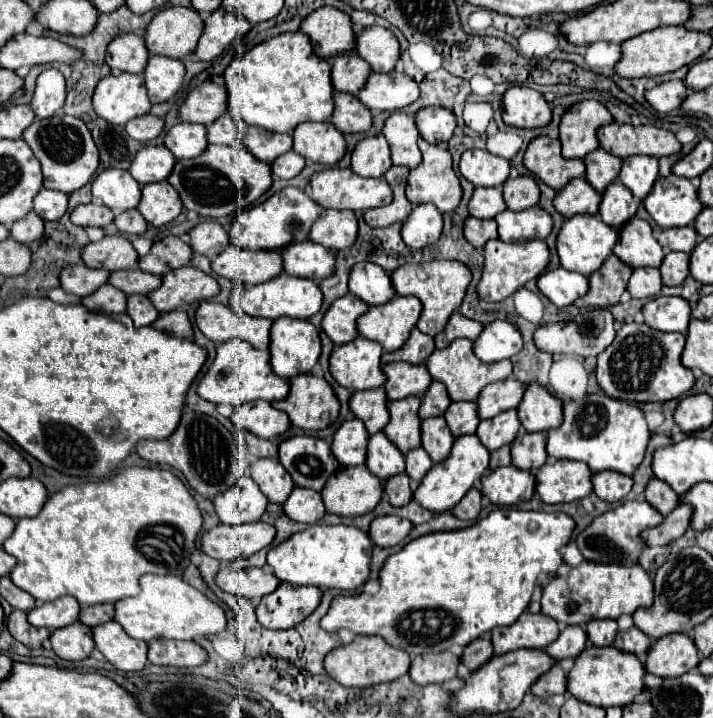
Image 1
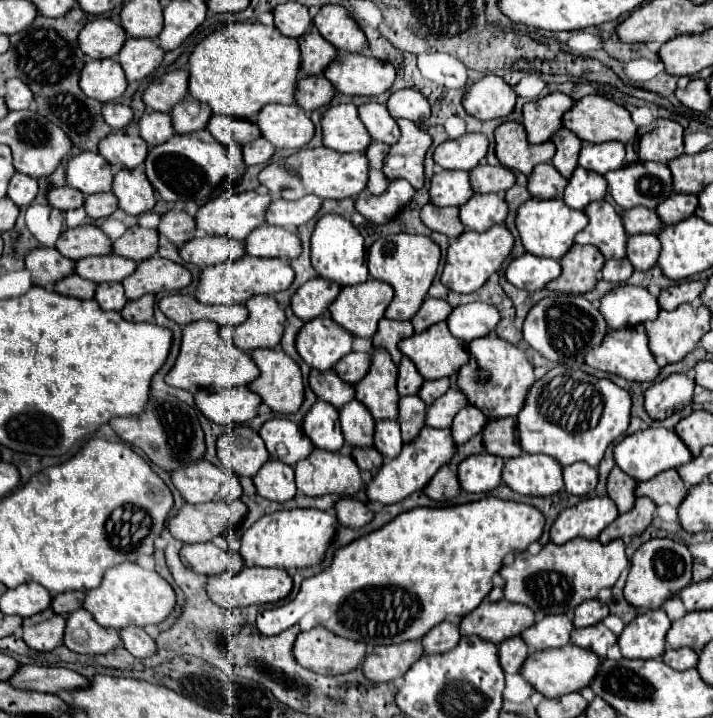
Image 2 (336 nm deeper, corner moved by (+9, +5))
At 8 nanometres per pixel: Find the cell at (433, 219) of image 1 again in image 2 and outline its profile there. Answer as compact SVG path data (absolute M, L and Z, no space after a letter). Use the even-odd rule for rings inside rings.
M396 179L396 181L390 181L388 191L384 195L380 197L370 195L368 199L354 197L354 203L356 203L356 209L368 221L376 225L384 225L390 219L394 219L394 215L398 215L398 211L402 211L402 207L406 207L414 195L416 195L416 189L410 187L410 183Z

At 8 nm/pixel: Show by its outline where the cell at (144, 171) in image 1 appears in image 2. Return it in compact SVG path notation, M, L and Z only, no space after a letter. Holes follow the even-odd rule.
M120 131L100 141L100 153L114 167L114 171L134 169L142 165L142 159L146 159L148 145L140 139L140 135Z

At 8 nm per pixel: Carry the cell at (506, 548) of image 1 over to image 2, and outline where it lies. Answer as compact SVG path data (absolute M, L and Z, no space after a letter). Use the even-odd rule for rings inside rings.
M484 497L474 503L438 509L418 507L400 513L382 529L340 547L334 553L330 567L310 579L304 579L296 599L260 613L258 629L264 635L278 635L296 625L308 611L320 607L320 625L340 637L362 641L368 647L396 645L410 639L418 641L448 615L464 617L474 611L492 591L492 577L502 569L504 557L508 553L526 551L530 543L542 537L544 525L546 519L534 505L504 501L498 497Z

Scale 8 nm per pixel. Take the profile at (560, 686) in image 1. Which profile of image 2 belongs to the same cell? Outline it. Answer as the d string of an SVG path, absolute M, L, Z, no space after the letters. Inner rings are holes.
M512 637L498 645L498 655L506 673L520 673L520 667L528 659L528 647L522 643L522 637Z

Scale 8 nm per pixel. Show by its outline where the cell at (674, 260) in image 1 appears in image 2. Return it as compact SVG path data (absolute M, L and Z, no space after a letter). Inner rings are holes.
M630 235L628 237L628 259L636 271L648 271L658 261L660 243L656 235Z

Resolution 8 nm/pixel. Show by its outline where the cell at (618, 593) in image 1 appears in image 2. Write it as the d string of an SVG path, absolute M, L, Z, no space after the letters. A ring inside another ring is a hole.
M574 539L564 545L548 543L538 555L530 555L528 551L516 553L514 563L504 565L500 575L506 579L504 597L512 603L530 607L536 613L536 619L542 619L546 615L572 617L580 603L596 599L598 591L612 587L628 567L630 563L624 553L622 539L614 539L608 545L602 545L600 541Z

